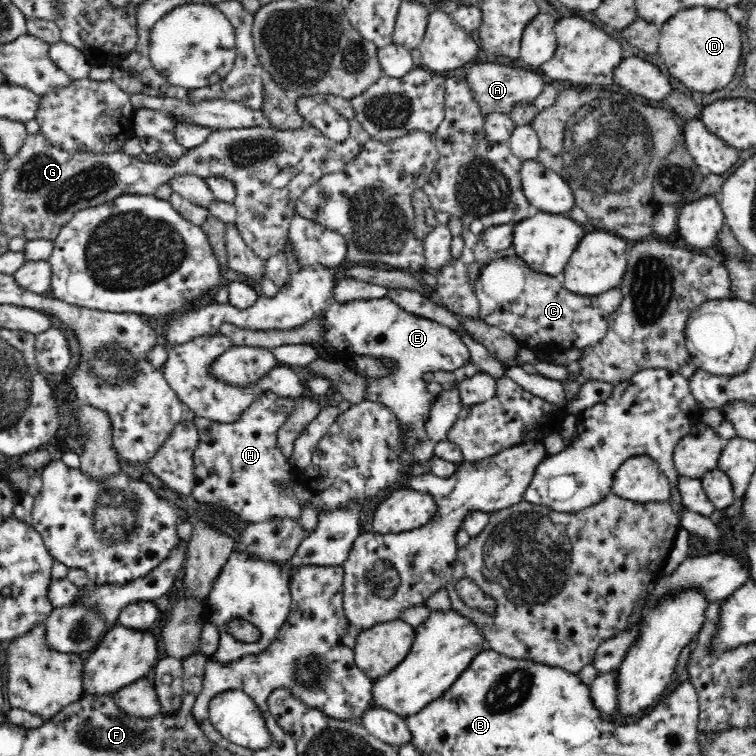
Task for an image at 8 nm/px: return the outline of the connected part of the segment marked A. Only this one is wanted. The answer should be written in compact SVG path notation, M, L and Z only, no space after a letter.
M470 62L466 65L465 78L483 114L492 114L492 112L509 114L514 104L531 104L534 98L542 92L542 88L548 84L544 80L544 76L538 76L536 72L528 72L528 70L522 70L522 68L476 62Z

